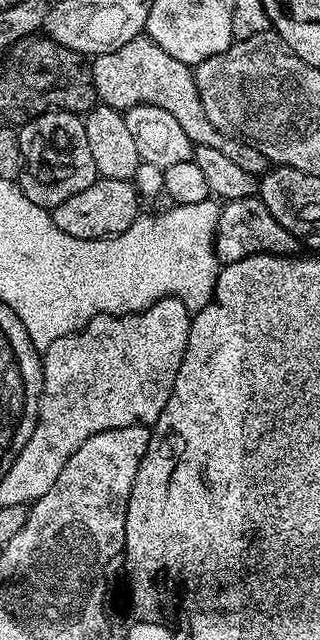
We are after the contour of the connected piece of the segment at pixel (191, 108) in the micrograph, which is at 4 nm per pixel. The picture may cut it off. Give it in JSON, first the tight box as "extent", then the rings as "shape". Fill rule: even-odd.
{"extent":[91,34,269,177],"shape":[[[146,34],[138,35],[133,41],[121,45],[121,49],[113,49],[113,53],[94,56],[91,76],[95,94],[102,106],[125,112],[137,105],[157,105],[157,109],[173,113],[173,118],[181,124],[181,129],[185,129],[196,147],[208,146],[225,153],[230,161],[256,177],[262,176],[268,170],[269,161],[258,149],[221,133],[221,129],[217,129],[217,125],[213,125],[213,121],[205,117],[205,105],[201,105],[192,68],[177,61],[177,57],[169,57],[169,53],[165,53],[161,45],[148,39]]]}

